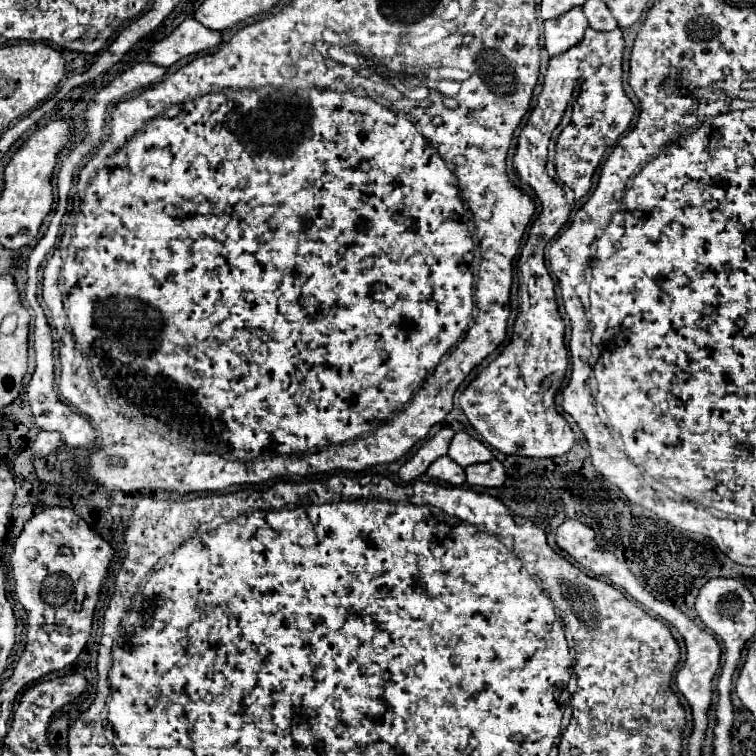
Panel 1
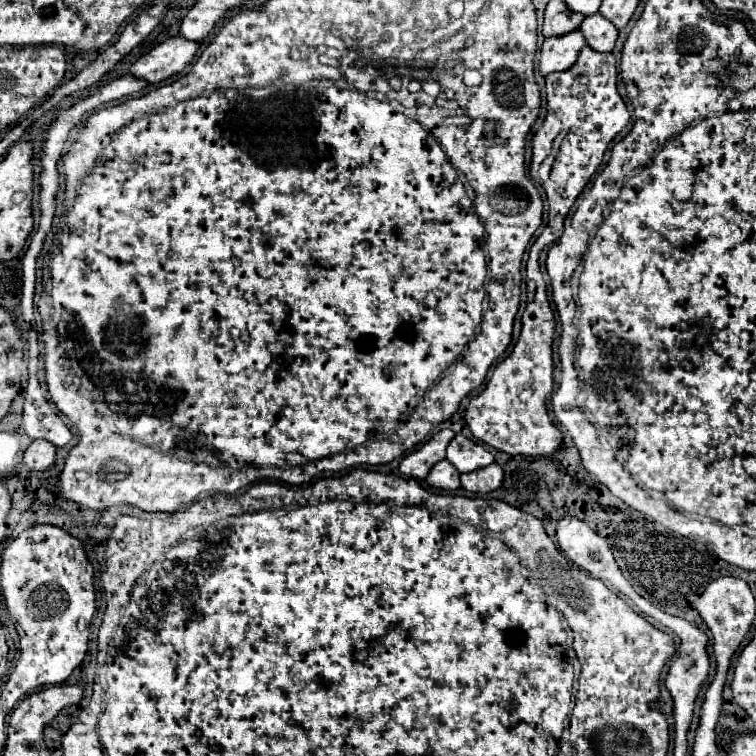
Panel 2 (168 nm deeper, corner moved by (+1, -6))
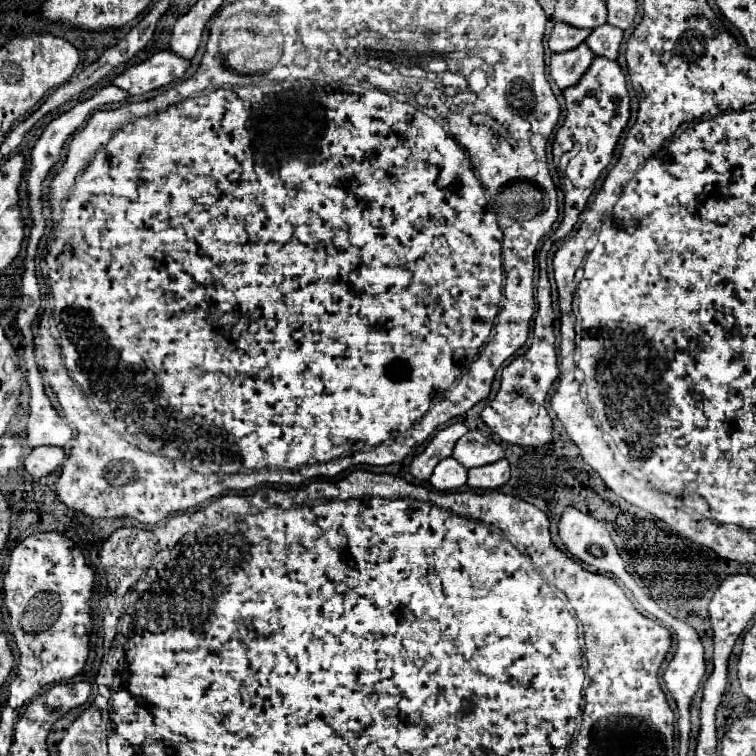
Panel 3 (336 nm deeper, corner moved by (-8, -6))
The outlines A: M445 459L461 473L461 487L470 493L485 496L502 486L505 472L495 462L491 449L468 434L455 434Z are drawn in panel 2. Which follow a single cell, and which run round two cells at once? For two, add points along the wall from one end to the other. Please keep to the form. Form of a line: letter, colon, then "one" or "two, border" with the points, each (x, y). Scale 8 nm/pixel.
A: two, border (494, 462), (477, 468), (461, 474)

